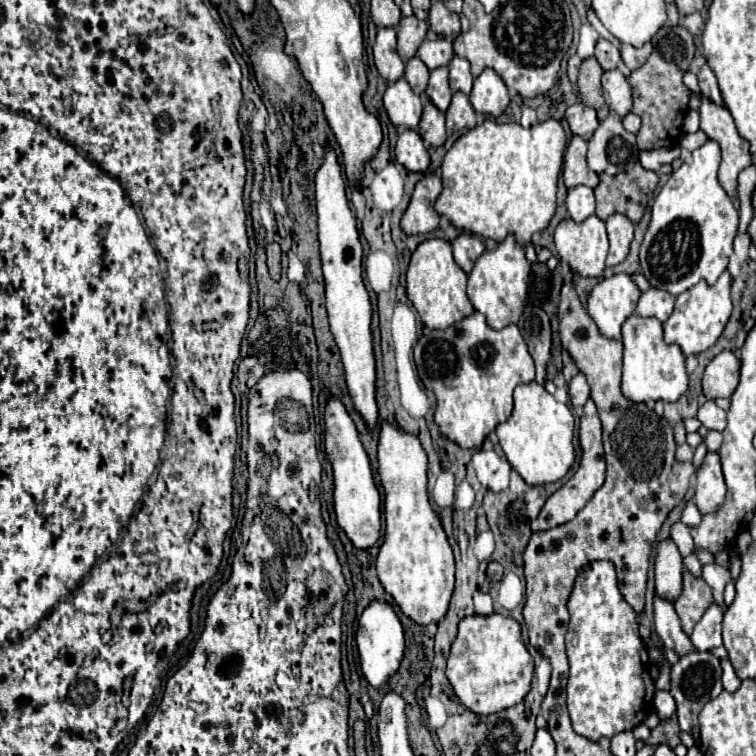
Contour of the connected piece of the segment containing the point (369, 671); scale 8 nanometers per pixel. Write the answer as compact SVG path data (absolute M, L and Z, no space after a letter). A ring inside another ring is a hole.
M373 600L361 614L359 618L359 628L357 628L357 646L359 646L359 656L361 656L361 670L369 684L373 688L381 688L399 668L401 658L403 658L403 626L399 622L399 616L395 614L393 606L387 602Z

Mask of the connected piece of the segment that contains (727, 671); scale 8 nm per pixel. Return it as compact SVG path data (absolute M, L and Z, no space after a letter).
M721 660L721 668L723 668L723 688L725 688L727 692L735 692L735 690L739 688L741 680L735 676L731 662L729 662L729 660Z

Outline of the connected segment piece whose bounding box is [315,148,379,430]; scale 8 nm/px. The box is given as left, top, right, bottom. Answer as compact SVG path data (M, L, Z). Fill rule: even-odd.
M331 148L325 152L323 166L317 170L315 178L315 194L317 194L317 214L319 214L319 244L321 244L321 264L325 276L325 292L327 292L327 312L333 338L339 346L341 360L345 366L347 388L353 398L357 412L367 422L369 430L377 424L377 402L375 402L375 358L373 358L373 338L371 338L371 300L369 292L363 284L363 248L359 242L357 220L349 208L345 196L345 180L341 174L341 166Z

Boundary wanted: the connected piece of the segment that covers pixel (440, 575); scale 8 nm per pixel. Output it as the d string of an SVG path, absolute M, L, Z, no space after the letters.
M385 420L379 430L377 458L385 490L385 540L377 554L377 574L401 612L427 626L447 614L455 582L453 552L427 498L427 454L417 436L401 430L395 420Z

